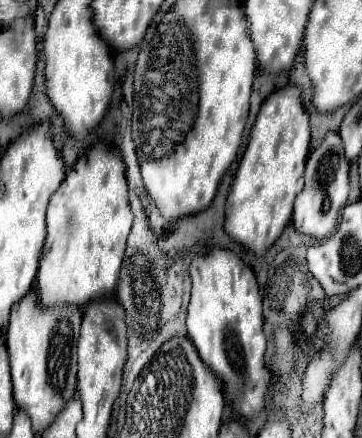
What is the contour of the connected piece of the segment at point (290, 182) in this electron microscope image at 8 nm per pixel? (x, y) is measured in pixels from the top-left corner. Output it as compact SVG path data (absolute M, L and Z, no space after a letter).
M287 85L273 91L261 105L251 129L249 145L235 173L227 197L225 231L231 239L263 255L291 221L293 201L303 189L303 171L309 155L309 115L301 101L301 87Z

